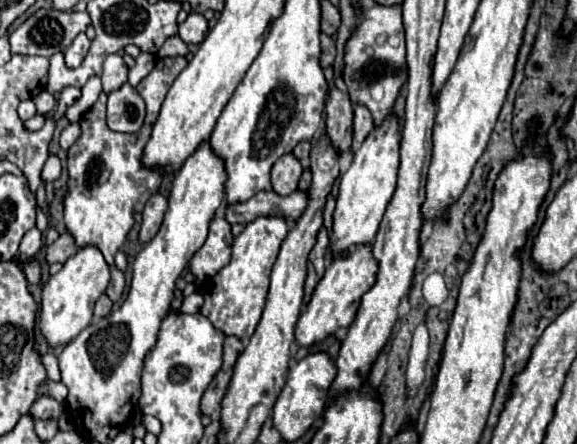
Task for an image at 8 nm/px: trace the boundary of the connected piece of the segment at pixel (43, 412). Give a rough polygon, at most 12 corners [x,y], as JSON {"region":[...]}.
{"region":[[49,396],[37,398],[29,414],[35,420],[59,418],[65,406]]}

